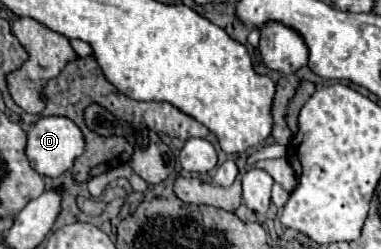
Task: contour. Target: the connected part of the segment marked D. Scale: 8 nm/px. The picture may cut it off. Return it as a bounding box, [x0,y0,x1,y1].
[27,116,85,178]

